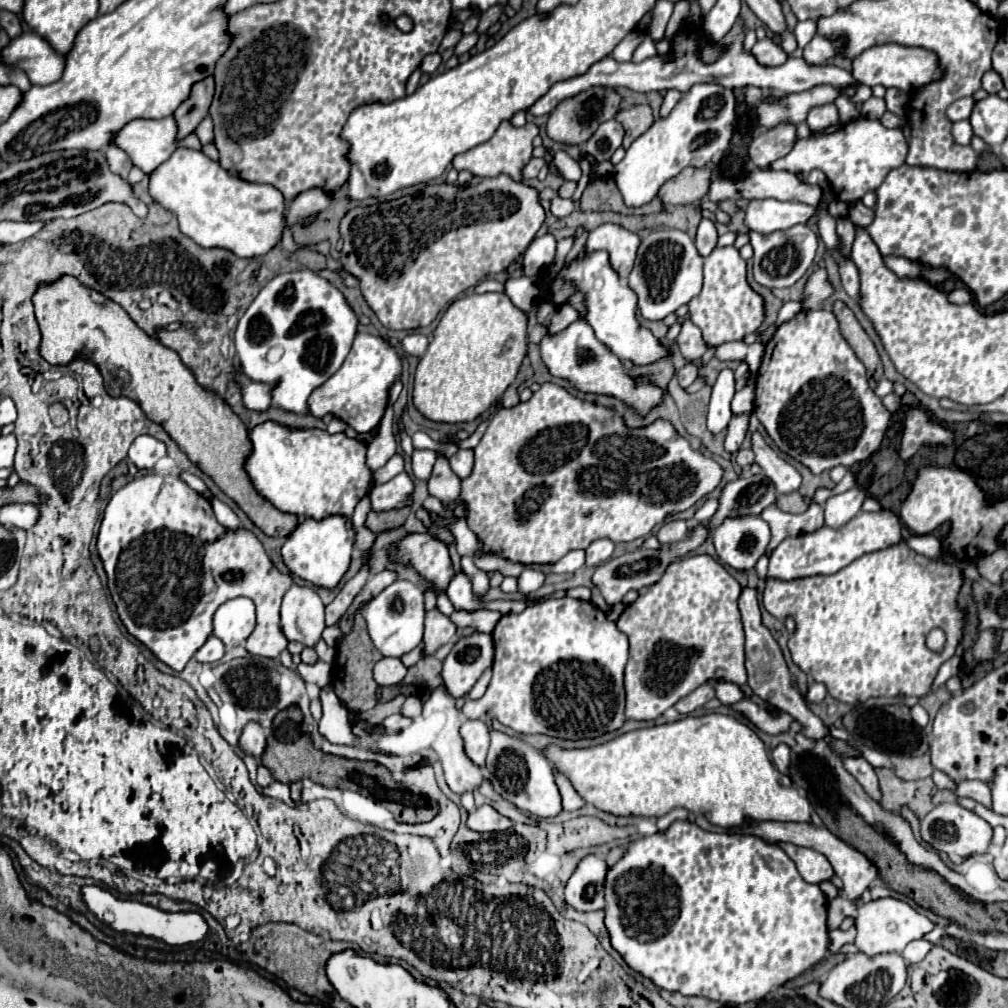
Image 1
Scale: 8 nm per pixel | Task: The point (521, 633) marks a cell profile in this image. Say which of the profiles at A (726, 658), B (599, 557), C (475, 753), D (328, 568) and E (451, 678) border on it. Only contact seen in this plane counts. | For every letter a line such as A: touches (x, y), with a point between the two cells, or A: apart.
A: touches (624, 667)
B: apart
C: touches (473, 719)
D: apart
E: touches (493, 649)

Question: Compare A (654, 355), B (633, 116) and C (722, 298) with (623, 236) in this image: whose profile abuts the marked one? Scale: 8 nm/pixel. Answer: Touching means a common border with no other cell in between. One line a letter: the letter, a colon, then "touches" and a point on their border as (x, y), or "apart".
A: touches (608, 262)
B: apart
C: apart

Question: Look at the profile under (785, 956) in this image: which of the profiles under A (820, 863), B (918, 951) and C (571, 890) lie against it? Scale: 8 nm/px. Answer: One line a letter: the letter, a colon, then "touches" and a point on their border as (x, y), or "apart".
A: touches (796, 866)
B: apart
C: touches (603, 888)

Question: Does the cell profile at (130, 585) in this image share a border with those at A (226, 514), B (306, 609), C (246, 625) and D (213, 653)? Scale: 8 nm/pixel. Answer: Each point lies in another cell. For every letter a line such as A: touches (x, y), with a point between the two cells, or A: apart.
A: touches (220, 522)
B: touches (279, 615)
C: touches (234, 598)
D: touches (202, 644)

